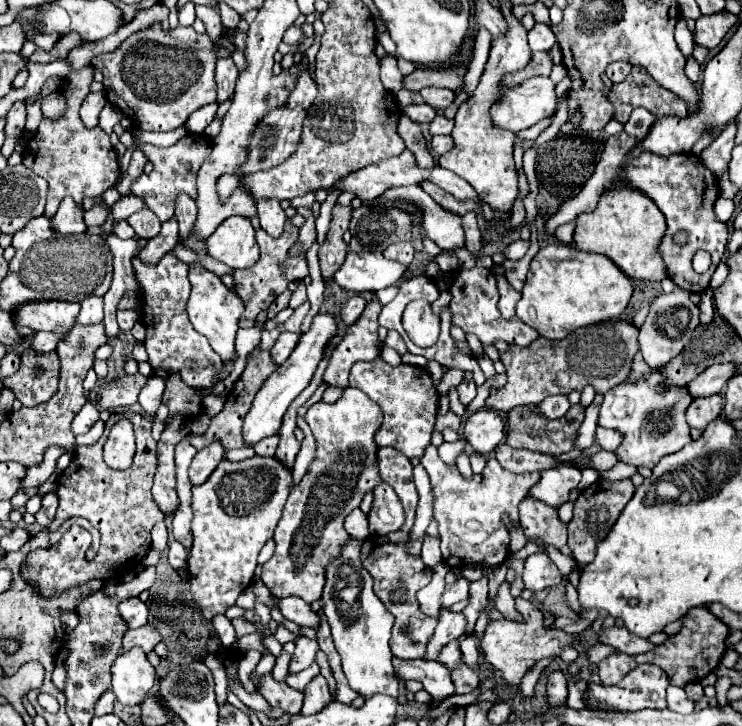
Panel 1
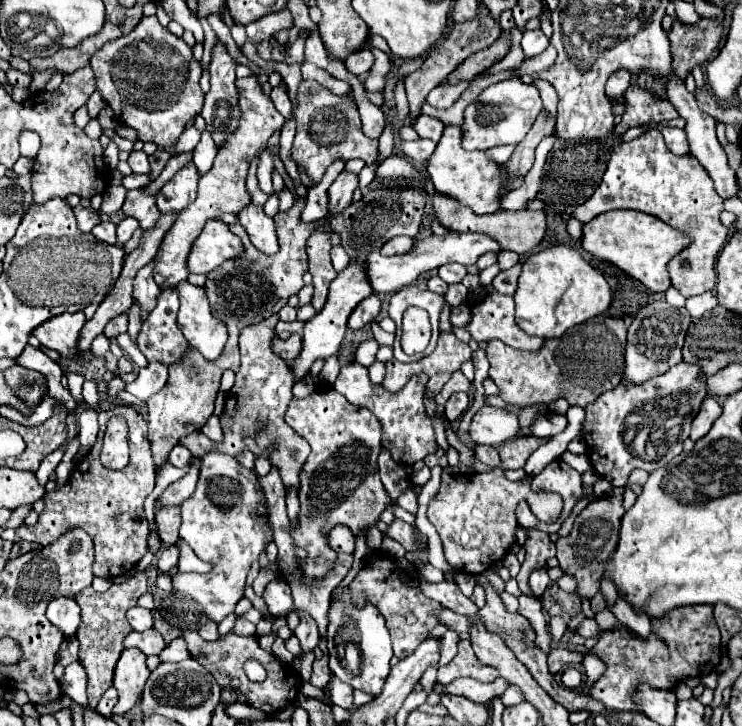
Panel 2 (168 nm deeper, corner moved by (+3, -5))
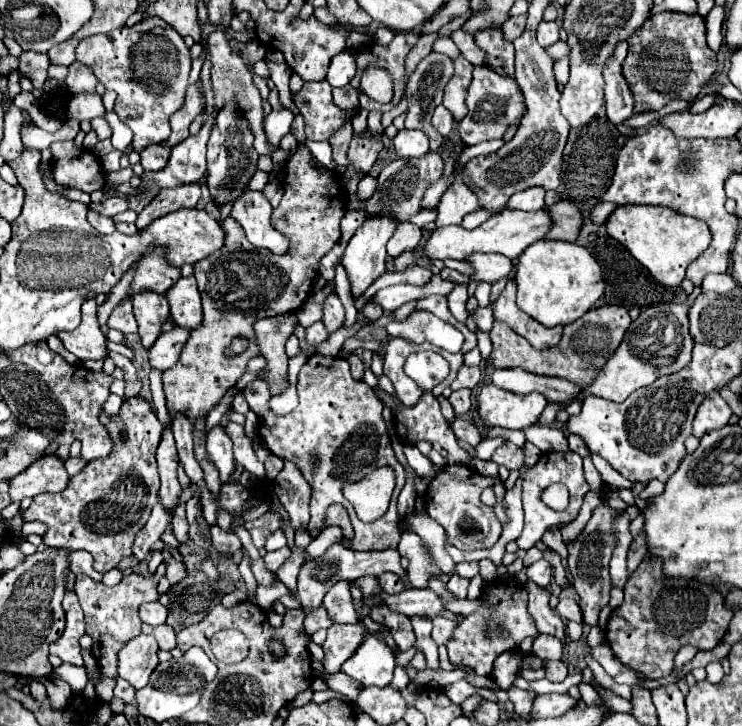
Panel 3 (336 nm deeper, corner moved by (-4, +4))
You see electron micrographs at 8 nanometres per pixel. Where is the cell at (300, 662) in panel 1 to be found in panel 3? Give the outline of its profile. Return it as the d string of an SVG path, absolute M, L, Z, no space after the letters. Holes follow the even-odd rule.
M332 544L322 556L308 558L300 572L298 572L298 600L304 610L316 610L326 596L326 592L340 580L354 582L364 576L380 576L384 572L394 572L402 578L406 588L412 588L406 570L400 566L400 554L398 550L382 550L382 552L354 552L350 548L344 548L342 544Z

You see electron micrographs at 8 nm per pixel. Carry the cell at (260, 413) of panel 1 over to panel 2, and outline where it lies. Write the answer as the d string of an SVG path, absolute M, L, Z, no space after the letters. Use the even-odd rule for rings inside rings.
M351 261L349 267L343 269L337 275L337 279L331 283L325 307L313 319L309 319L305 323L305 327L303 327L303 347L301 347L299 357L295 357L295 361L291 365L291 373L293 373L295 383L303 381L309 375L311 365L317 359L329 359L331 355L335 355L339 351L339 345L341 345L345 329L347 329L347 317L357 307L357 303L361 303L371 293L373 293L373 289L371 289L371 285L369 285L369 281L365 277L365 265L363 265L363 261Z

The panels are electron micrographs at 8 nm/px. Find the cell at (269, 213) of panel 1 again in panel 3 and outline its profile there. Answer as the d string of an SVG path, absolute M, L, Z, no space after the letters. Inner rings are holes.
M246 190L232 206L232 218L244 228L246 238L256 248L266 248L274 254L284 254L290 248L290 240L284 238L270 224L272 206L262 192Z

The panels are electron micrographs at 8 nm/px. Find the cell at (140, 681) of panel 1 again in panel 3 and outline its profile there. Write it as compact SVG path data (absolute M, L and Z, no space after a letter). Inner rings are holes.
M140 634L118 652L118 676L134 688L144 688L152 670L158 666L158 644L154 636Z

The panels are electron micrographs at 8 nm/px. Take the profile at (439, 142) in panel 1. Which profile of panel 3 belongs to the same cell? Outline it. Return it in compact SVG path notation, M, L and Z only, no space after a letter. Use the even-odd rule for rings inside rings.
M400 130L394 140L394 150L400 158L418 158L428 152L428 138L420 130Z

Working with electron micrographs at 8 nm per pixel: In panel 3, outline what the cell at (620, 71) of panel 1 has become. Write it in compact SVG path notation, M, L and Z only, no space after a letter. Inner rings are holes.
M622 40L616 44L614 54L608 58L608 64L604 64L604 106L606 106L606 116L612 124L624 124L632 116L632 94L628 90L628 84L624 76L620 74L622 62L626 58L628 44Z

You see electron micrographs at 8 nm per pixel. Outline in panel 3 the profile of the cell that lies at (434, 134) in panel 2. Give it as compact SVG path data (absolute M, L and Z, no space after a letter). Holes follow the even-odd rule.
M438 106L434 110L434 116L432 116L432 126L442 134L442 136L448 136L452 132L452 126L454 126L454 116L444 108L444 106Z

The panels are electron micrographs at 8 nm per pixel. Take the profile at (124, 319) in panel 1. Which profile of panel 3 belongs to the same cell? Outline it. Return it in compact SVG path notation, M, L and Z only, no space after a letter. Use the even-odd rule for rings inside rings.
M122 300L110 314L110 320L108 320L108 326L114 328L114 330L120 330L122 334L136 334L138 332L138 326L136 326L136 320L134 320L134 314L132 314L132 300Z

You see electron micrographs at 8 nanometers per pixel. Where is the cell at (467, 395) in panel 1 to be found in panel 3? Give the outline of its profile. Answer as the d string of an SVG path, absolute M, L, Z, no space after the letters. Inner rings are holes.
M468 388L452 392L448 400L450 400L456 416L462 416L462 414L466 414L466 412L470 410L470 390L468 390Z

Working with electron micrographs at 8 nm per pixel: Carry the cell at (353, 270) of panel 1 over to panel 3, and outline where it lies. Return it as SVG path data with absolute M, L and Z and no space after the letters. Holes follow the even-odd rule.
M542 208L538 212L522 212L522 210L498 212L496 216L490 216L486 222L482 222L476 230L464 230L460 226L436 228L428 236L428 242L426 242L424 250L420 250L420 252L406 252L404 256L398 256L394 260L396 262L396 270L398 272L404 270L408 264L416 262L420 256L426 256L428 260L434 260L434 258L440 258L440 260L446 260L446 258L462 260L464 256L468 256L472 252L498 252L498 254L508 256L510 260L516 260L528 248L528 244L544 238L546 232L550 230L550 226L552 226L552 218L548 216L548 210Z

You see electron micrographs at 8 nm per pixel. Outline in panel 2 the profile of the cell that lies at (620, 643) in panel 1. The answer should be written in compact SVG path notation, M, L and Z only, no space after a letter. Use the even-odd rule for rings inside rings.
M585 619L579 627L577 627L577 633L583 637L583 639L593 639L593 637L601 637L601 629L599 629L599 623L595 619Z

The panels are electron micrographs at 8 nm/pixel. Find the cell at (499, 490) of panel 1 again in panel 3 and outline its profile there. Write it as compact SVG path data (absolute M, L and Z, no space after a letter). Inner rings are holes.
M446 466L442 472L432 480L426 490L426 512L444 526L448 542L458 550L482 550L492 548L500 534L502 524L498 522L494 510L490 512L488 506L480 502L480 494L486 486L492 486L492 478L480 476L476 470L466 466Z

